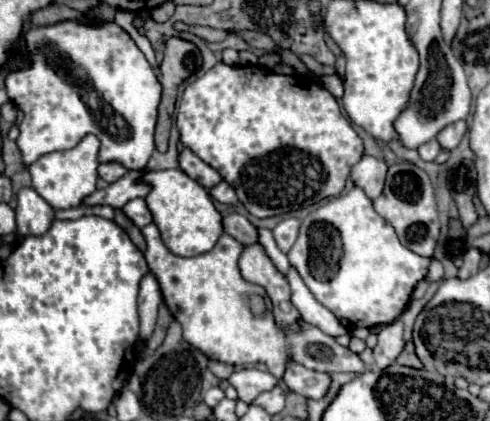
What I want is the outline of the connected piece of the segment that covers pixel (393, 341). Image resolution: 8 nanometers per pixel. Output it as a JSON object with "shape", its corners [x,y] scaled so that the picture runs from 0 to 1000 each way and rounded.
{"shape":[[[808,758],[808,762],[784,772],[771,786],[771,815],[763,824],[767,867],[776,876],[792,872],[796,862],[804,862],[804,853],[816,843],[820,829],[824,829],[824,810],[820,810],[820,762]]]}

